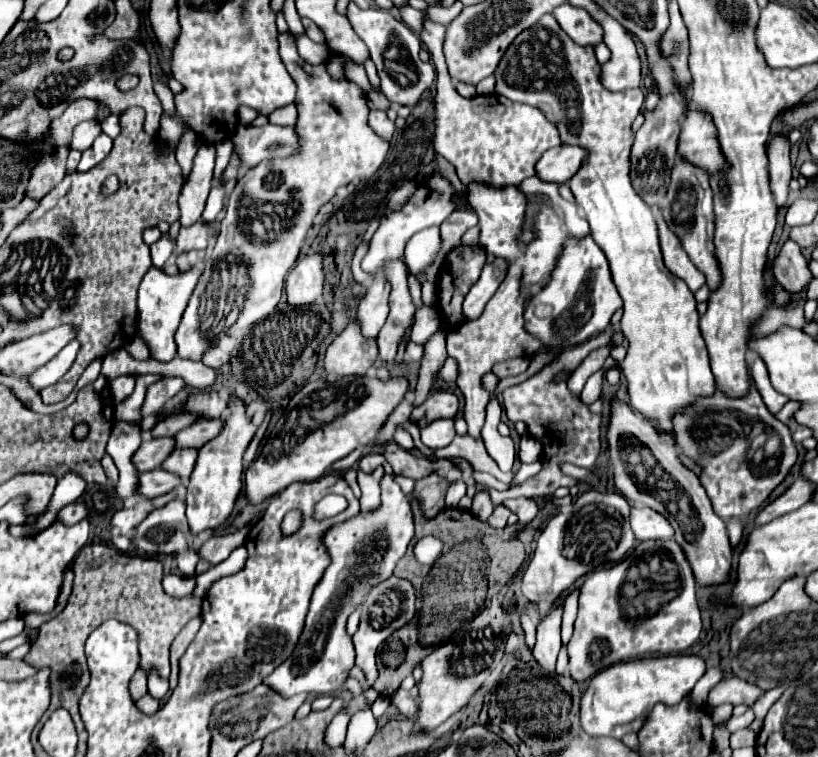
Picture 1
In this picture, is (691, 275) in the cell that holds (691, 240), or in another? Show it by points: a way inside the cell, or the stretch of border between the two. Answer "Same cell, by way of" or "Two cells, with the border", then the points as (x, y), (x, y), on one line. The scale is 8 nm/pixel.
Two cells, with the border (659, 215), (666, 221), (668, 228), (674, 231), (675, 235), (680, 239), (682, 248), (690, 257), (690, 260), (705, 274), (706, 283)

